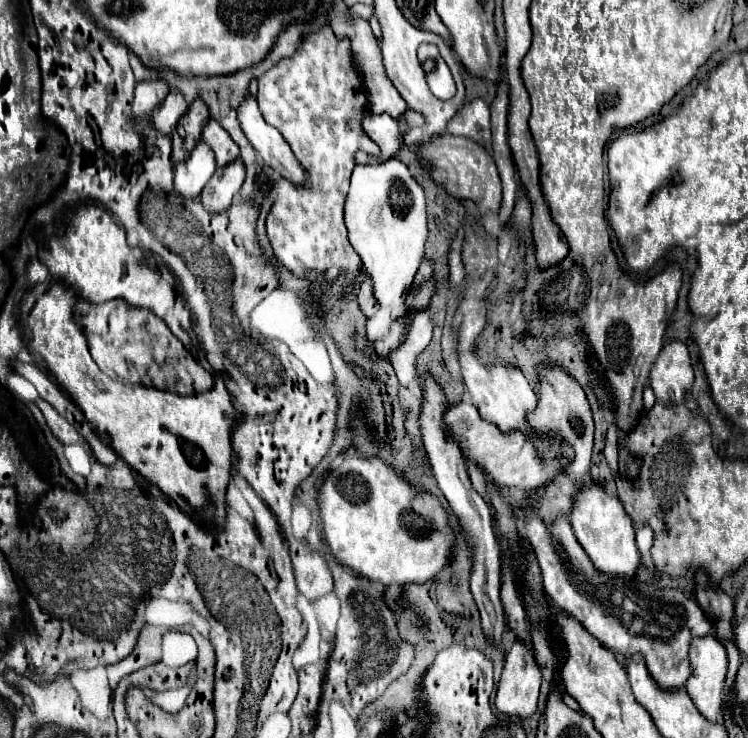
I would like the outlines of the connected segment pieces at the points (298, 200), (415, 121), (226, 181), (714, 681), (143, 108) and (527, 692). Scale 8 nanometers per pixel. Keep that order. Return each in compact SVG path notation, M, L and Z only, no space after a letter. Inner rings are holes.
M323 26L319 32L311 32L299 44L295 56L281 60L269 72L265 72L259 80L257 102L261 114L267 124L277 128L287 144L291 146L295 158L309 174L309 186L297 188L285 178L275 186L275 206L267 216L267 234L275 252L275 260L279 266L291 270L295 276L315 278L319 272L327 272L329 268L337 268L347 282L347 298L356 296L358 278L363 270L361 258L353 250L347 238L347 228L343 220L343 206L349 190L349 178L355 168L355 152L363 150L371 156L379 156L379 146L363 132L363 118L369 110L365 100L365 86L361 84L361 76L353 64L351 56L351 40L337 38L329 26Z
M409 110L409 112L405 114L405 122L403 122L403 124L401 122L399 123L401 136L404 137L406 131L409 128L413 128L413 126L423 126L423 118L417 116L417 112L411 112L411 110Z
M241 158L233 160L225 168L217 168L209 184L201 192L201 200L209 212L223 212L229 208L233 196L239 192L245 180L245 164Z
M715 636L695 638L695 640L691 640L691 646L689 646L689 660L691 660L691 668L693 668L693 674L685 686L689 690L689 698L693 700L697 710L707 720L719 722L721 708L723 708L723 686L725 686L725 676L727 676L725 644L721 644L721 640L717 640Z
M153 78L153 80L139 82L137 88L135 88L133 114L135 116L151 114L153 108L157 108L157 104L161 104L161 100L165 100L167 92L169 92L169 86L161 78Z
M515 642L507 652L505 668L497 686L497 710L509 716L529 718L537 710L539 686L541 668L535 660L535 652L523 642Z

